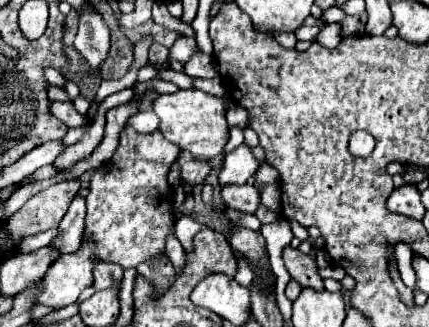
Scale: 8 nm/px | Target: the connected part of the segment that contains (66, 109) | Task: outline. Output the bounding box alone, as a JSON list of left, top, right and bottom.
[50,101,84,127]

